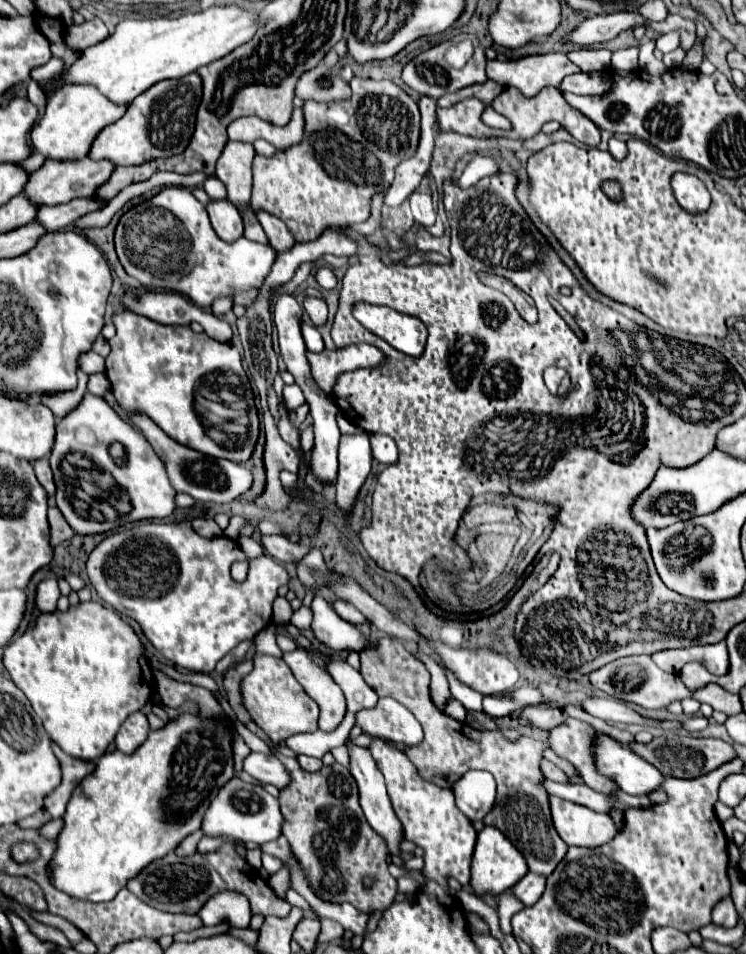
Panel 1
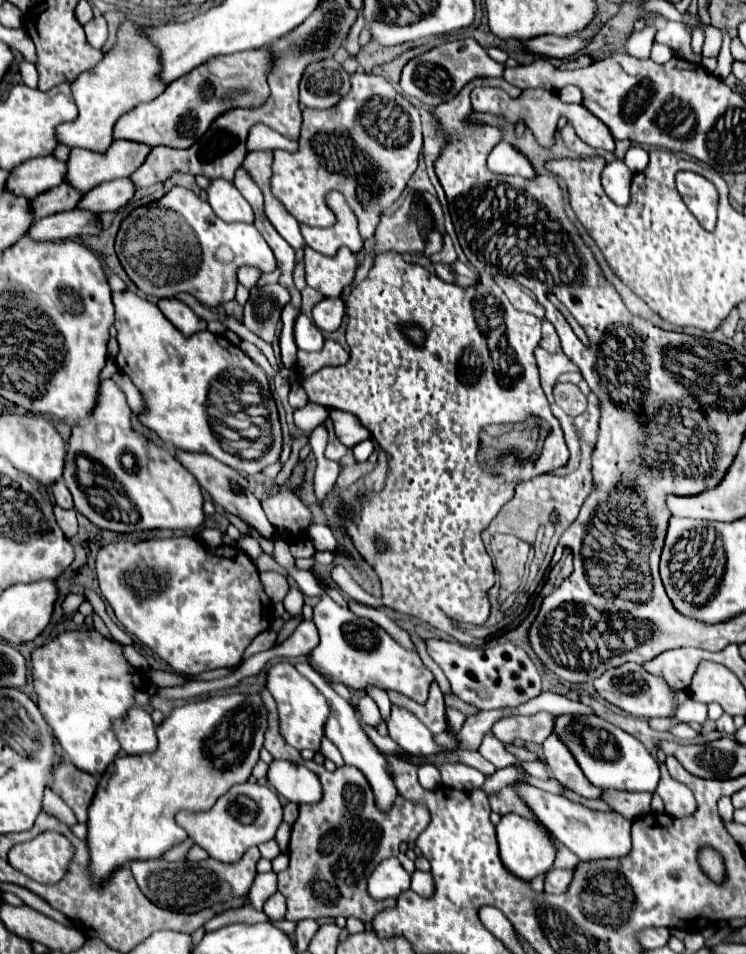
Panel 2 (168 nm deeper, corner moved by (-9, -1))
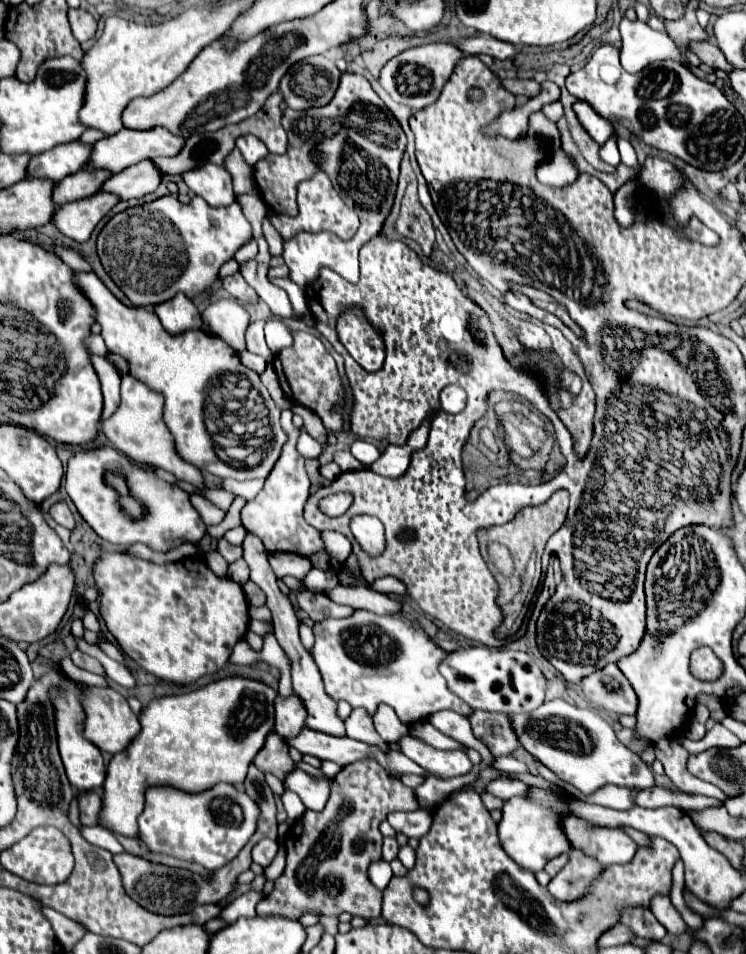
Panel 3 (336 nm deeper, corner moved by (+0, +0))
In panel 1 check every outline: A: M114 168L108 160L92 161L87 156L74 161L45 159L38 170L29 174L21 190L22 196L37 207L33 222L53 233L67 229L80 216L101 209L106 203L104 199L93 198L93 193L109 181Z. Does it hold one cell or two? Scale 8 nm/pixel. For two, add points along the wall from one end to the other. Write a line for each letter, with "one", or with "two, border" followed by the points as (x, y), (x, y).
A: two, border (92, 198), (79, 197), (60, 204), (41, 204), (37, 208)

